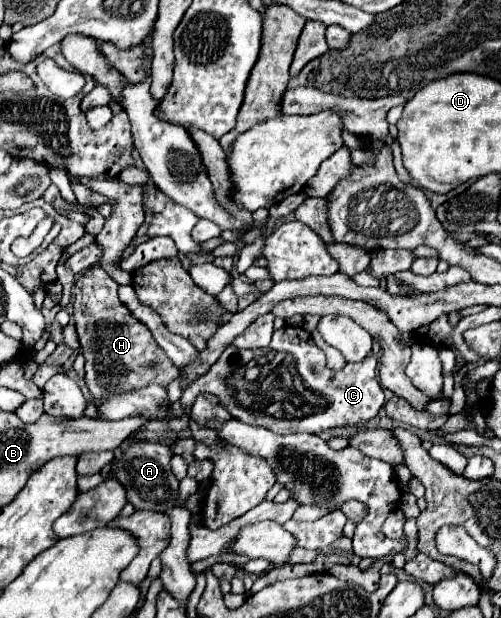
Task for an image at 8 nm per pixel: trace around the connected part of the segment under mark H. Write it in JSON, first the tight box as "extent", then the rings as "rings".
{"extent":[73,265,179,407],"rings":[[[93,265],[85,271],[83,277],[75,283],[75,301],[73,301],[73,321],[81,343],[81,353],[85,355],[85,381],[99,407],[109,393],[131,393],[153,383],[169,385],[177,379],[179,369],[163,357],[163,349],[155,345],[151,331],[117,297],[119,285],[107,277],[107,273]]]}

